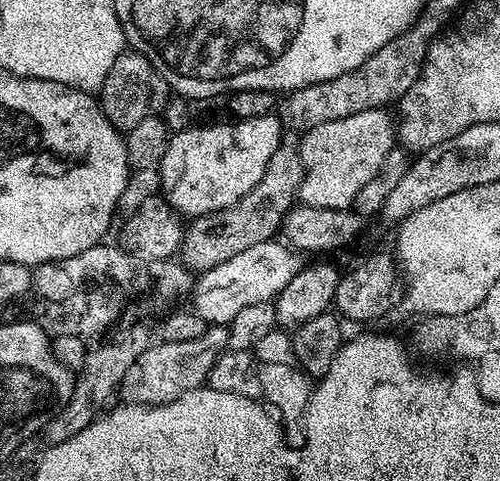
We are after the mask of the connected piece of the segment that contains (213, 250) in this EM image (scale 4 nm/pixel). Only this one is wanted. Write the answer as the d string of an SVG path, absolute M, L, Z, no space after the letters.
M285 136L281 140L262 179L258 179L256 186L246 195L242 195L238 203L187 222L178 257L179 260L184 260L186 268L193 269L193 274L210 271L218 267L218 263L234 259L234 255L255 247L257 243L271 241L281 232L284 217L297 204L300 184L304 178L300 142L295 136L292 137Z

